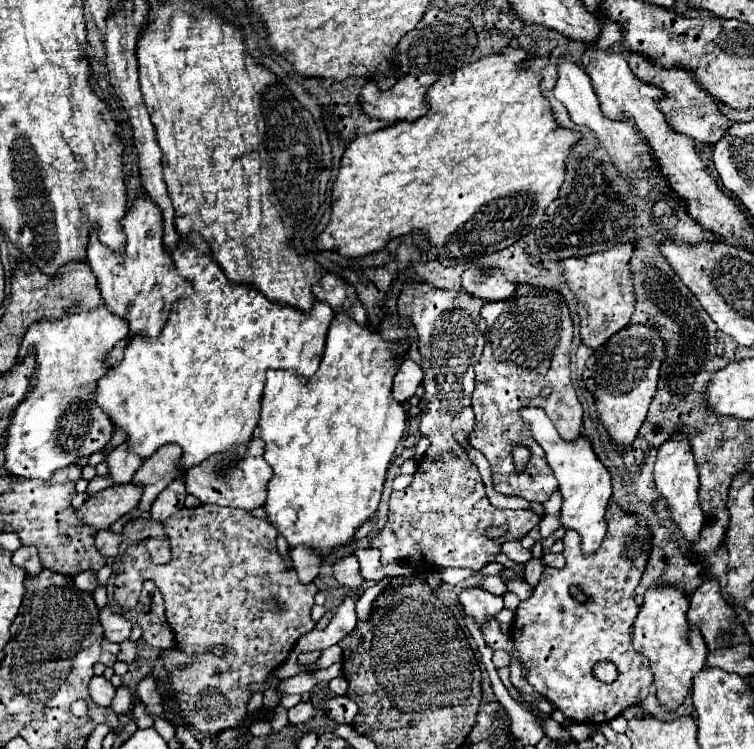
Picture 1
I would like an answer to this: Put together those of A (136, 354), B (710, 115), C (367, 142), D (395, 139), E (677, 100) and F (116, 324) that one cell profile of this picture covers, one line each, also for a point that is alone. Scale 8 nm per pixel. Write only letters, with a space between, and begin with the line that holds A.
A
B E
C D
F

